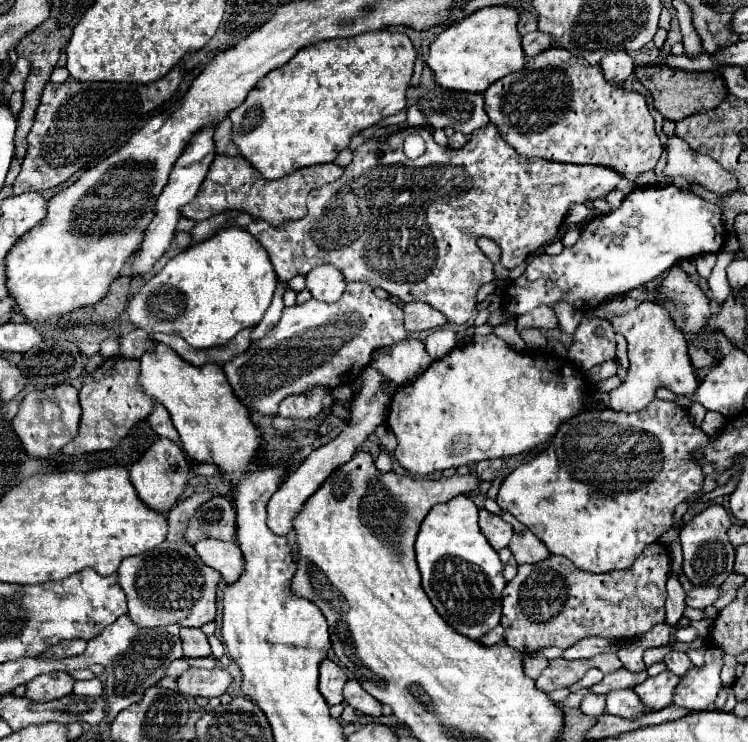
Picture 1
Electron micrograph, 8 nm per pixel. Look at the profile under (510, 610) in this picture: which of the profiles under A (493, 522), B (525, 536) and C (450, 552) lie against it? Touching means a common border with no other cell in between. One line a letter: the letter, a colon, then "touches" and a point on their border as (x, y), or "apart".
A: apart
B: touches (534, 562)
C: touches (501, 604)

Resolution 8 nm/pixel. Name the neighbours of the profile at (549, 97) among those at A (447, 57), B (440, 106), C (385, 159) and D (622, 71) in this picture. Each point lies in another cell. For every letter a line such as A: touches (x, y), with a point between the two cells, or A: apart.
A: touches (505, 76)
B: touches (485, 107)
C: touches (551, 159)
D: touches (608, 80)

